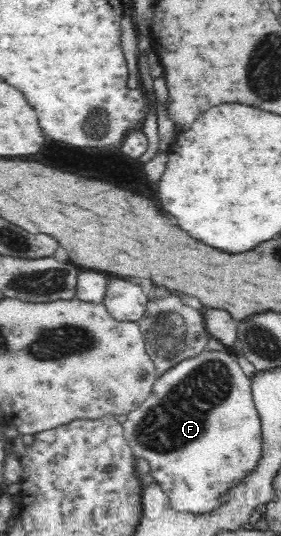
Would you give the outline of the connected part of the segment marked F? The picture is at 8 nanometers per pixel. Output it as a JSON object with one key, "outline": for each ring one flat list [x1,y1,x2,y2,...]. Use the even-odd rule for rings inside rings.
{"outline":[[225,351,201,352,199,356,187,358,187,360,178,362,169,370,164,371,155,380,150,397,142,405,139,405,135,410,127,414,127,418,125,418,125,422,122,425,124,437,131,447,132,455,135,460,142,458,144,461,147,461,149,473,153,476,153,484,159,486,160,490,164,492,164,496,168,498,168,506,176,513,195,514,197,517,209,517,215,510,219,510,223,504,226,504,230,490,237,487,250,476,249,474,253,474,257,470,259,460,263,458,263,450,265,449,265,446,262,446,263,431,261,417,253,400,251,380,239,367,236,357]]}

